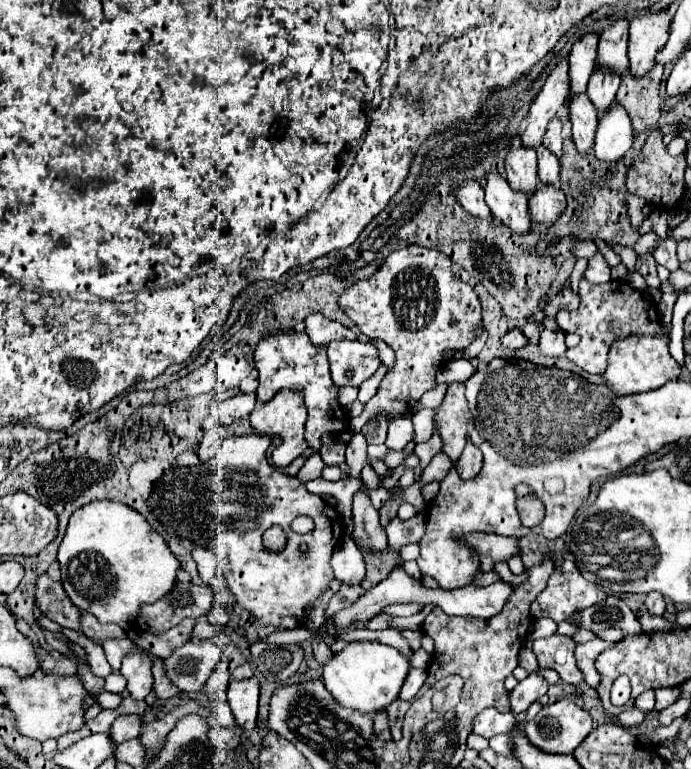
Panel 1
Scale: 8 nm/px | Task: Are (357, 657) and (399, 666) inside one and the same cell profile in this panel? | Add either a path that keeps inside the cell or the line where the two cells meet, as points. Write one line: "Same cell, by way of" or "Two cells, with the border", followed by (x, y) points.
Same cell, by way of (378, 655)

